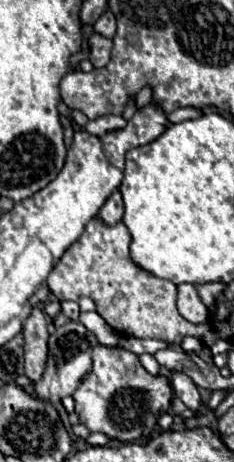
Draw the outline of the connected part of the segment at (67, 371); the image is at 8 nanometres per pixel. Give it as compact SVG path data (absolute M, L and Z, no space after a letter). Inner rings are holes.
M66 322L64 326L56 328L56 332L48 340L50 356L56 368L44 372L42 380L34 382L34 396L52 404L56 404L56 400L62 400L66 396L72 396L74 390L82 384L84 376L88 376L88 372L92 370L92 348L96 344L98 344L96 336L88 332L80 322Z

